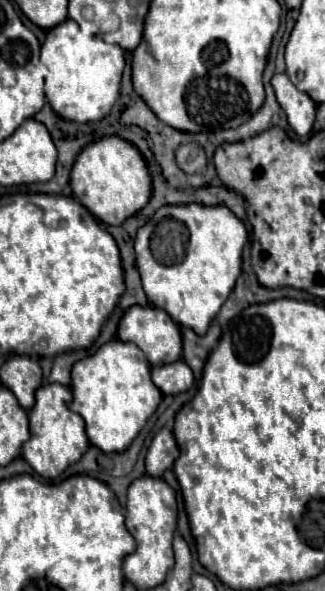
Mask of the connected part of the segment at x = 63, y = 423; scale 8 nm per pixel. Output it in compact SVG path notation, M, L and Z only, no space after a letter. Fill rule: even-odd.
M44 383L38 387L36 403L28 411L30 417L30 439L22 445L22 457L28 461L28 465L42 475L44 479L58 477L68 465L76 463L82 453L90 447L88 437L84 433L84 421L70 409L72 391L66 385L60 383Z

